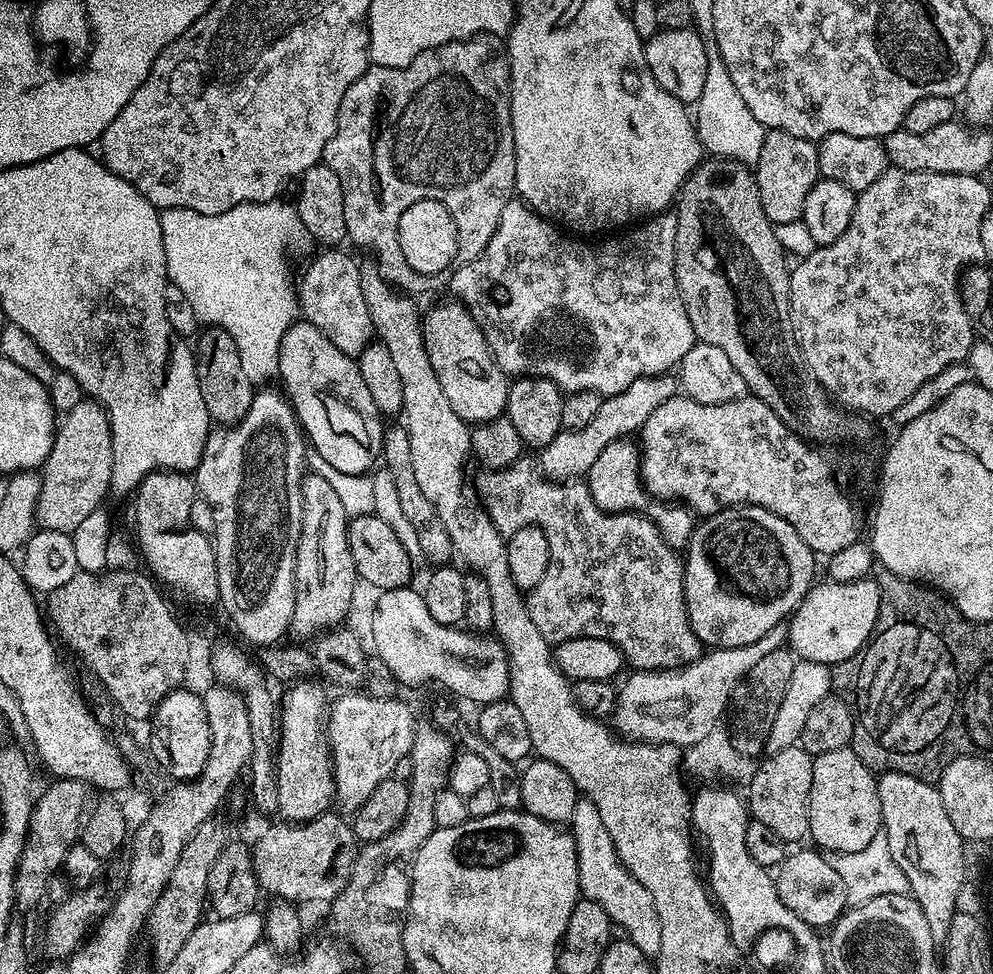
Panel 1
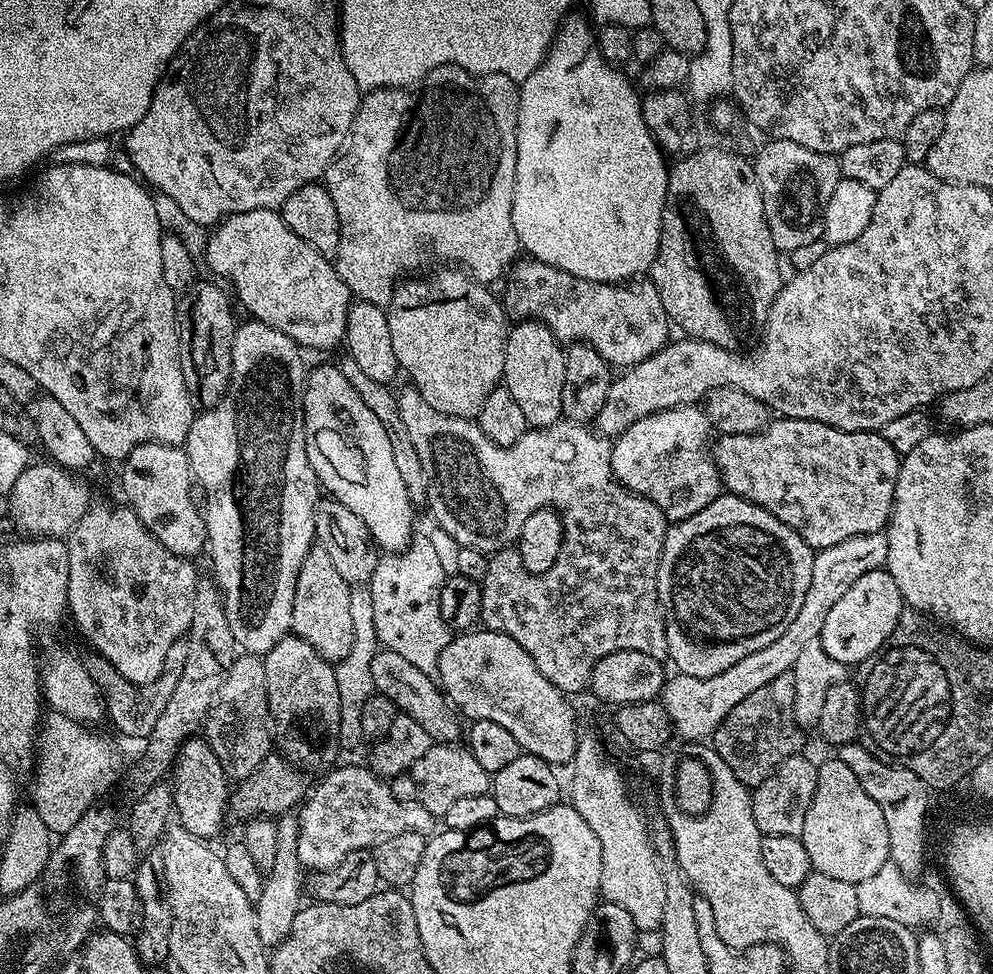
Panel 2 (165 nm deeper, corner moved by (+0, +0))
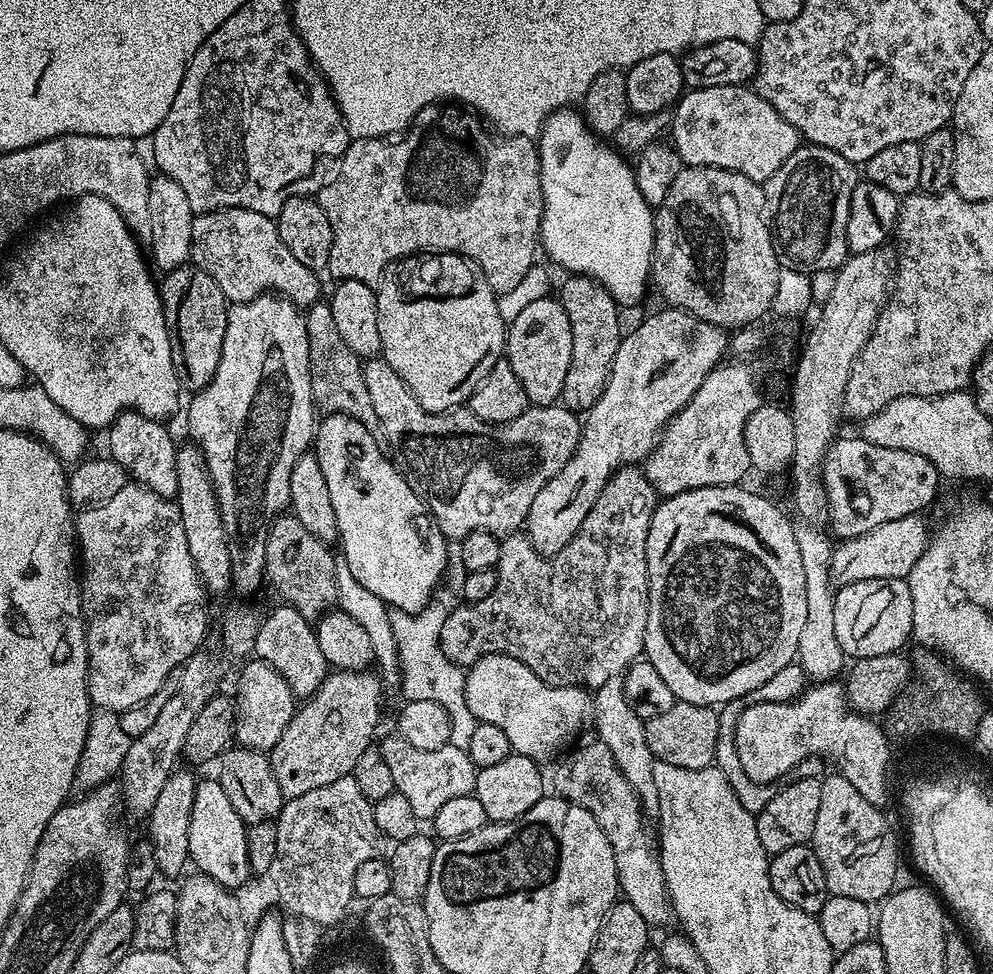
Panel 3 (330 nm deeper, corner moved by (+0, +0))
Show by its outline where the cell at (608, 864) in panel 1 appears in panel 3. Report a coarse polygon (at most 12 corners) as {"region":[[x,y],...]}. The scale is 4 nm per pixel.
{"region":[[623,675],[591,697],[599,743],[618,762],[645,817],[656,816],[656,760]]}

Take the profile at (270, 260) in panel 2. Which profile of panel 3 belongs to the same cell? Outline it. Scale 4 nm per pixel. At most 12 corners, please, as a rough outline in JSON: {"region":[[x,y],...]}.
{"region":[[245,208],[192,222],[191,263],[232,304],[266,290],[311,306],[320,279],[273,217]]}

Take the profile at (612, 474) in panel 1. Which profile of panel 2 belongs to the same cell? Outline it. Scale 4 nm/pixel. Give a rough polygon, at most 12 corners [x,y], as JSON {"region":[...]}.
{"region":[[696,404],[612,440],[614,478],[669,522],[722,494]]}

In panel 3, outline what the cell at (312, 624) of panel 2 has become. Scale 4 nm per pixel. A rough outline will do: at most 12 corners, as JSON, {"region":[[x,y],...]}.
{"region":[[291,514],[272,522],[267,583],[313,622],[335,609],[337,557]]}

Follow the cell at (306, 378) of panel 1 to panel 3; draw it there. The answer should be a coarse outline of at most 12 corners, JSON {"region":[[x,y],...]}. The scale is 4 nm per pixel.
{"region":[[334,412],[314,451],[342,559],[417,614],[449,541],[373,429]]}

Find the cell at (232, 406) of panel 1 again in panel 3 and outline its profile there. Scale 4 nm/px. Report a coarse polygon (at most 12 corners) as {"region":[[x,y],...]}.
{"region":[[191,262],[159,281],[181,385],[222,358],[230,301]]}

